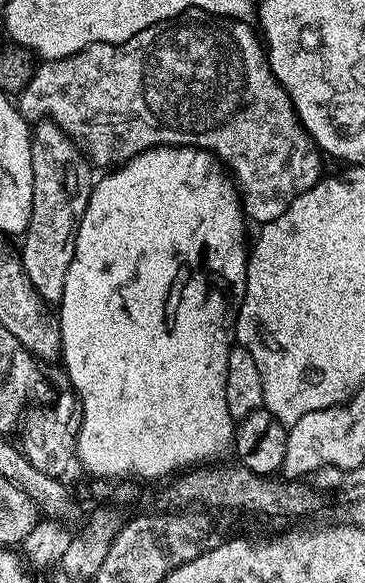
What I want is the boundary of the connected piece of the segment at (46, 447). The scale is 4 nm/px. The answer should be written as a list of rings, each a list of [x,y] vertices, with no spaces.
[[[62,373],[57,375],[54,379],[57,386],[54,399],[48,407],[43,411],[29,408],[23,414],[18,431],[18,445],[30,465],[47,476],[61,478],[65,469],[75,460],[76,439],[81,429],[82,413],[80,399],[67,376]]]

